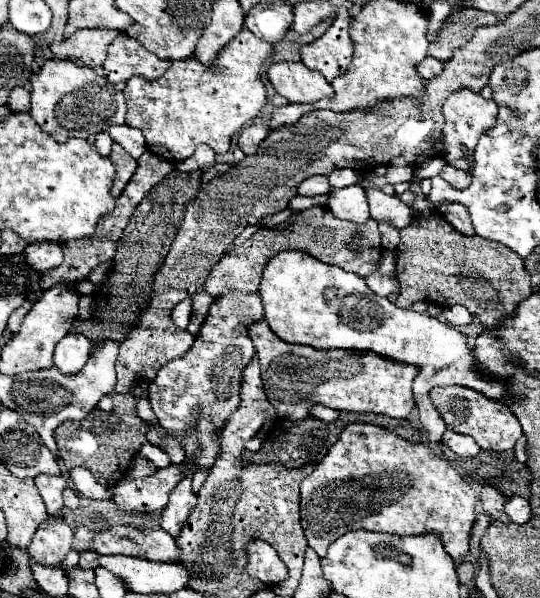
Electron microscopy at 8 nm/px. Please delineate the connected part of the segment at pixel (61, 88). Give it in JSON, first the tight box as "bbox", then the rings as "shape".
{"bbox":[30,60,126,142],"shape":[[[46,60],[38,74],[30,76],[30,86],[32,118],[60,142],[68,138],[88,140],[112,124],[124,124],[126,98],[122,90],[116,90],[114,84],[108,84],[104,76],[80,64],[80,60]]]}

